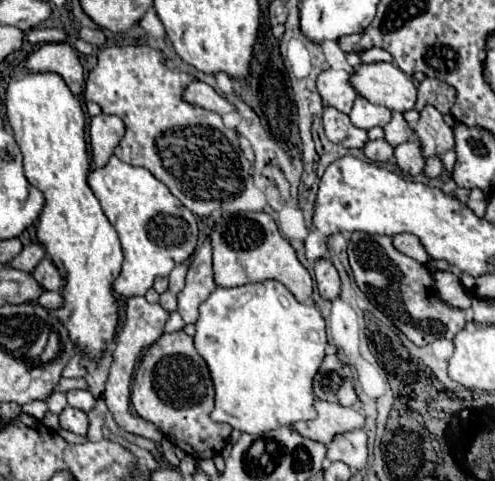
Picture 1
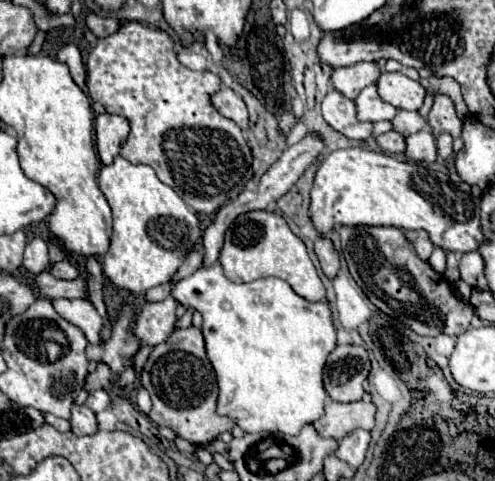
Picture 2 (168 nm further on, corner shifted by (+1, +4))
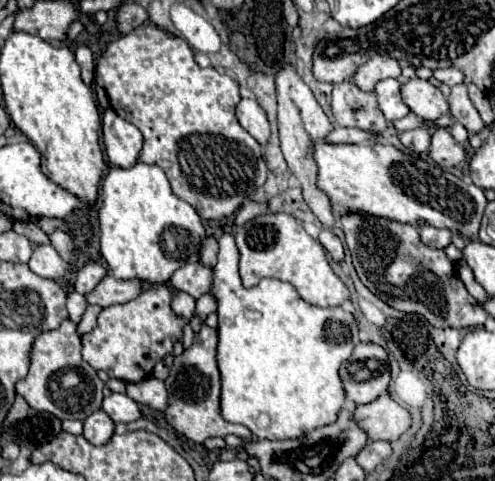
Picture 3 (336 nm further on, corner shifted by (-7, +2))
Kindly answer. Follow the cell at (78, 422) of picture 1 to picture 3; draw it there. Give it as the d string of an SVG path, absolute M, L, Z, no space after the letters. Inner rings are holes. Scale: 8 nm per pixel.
M98 410L84 420L84 438L90 444L102 446L112 438L112 434L114 434L114 420L104 410Z

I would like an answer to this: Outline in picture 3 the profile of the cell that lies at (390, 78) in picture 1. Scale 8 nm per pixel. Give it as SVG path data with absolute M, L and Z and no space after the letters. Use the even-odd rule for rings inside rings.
M414 78L414 80L404 82L402 98L406 106L414 114L424 118L426 122L434 122L450 110L448 98L442 96L442 92L436 86L432 86L428 80Z

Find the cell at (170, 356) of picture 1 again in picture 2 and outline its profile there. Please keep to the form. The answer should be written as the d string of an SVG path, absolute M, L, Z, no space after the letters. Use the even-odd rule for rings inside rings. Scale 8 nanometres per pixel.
M176 328L172 336L168 336L168 340L154 346L138 380L152 398L150 420L160 426L172 428L178 438L184 438L196 446L206 446L216 440L222 432L232 430L236 426L232 418L216 414L218 386L214 368L206 358L200 328Z

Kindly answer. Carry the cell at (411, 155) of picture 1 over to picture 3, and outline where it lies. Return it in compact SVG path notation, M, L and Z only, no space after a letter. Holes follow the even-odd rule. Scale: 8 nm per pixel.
M436 128L432 134L432 146L430 146L430 156L436 164L444 168L460 166L466 160L466 150L462 144L458 144L448 128Z

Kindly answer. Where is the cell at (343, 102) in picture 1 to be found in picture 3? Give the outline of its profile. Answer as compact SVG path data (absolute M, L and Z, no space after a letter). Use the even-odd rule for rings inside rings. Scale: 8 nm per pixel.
M376 54L376 58L370 58L366 64L358 68L354 74L354 84L362 90L374 90L374 86L384 78L398 78L400 76L400 64L392 56Z

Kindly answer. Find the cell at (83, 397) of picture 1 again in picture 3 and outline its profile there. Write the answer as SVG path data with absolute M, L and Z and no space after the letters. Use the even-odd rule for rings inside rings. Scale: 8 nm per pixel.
M110 394L108 398L104 398L104 404L102 404L102 410L114 420L114 422L134 422L142 416L138 404L126 396L126 394Z

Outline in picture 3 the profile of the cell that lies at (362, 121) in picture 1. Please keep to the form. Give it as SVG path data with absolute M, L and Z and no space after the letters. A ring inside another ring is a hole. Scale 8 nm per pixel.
M386 78L376 84L376 94L378 94L378 106L384 112L388 122L394 122L402 116L406 116L410 110L400 98L400 88L402 80L400 78Z

